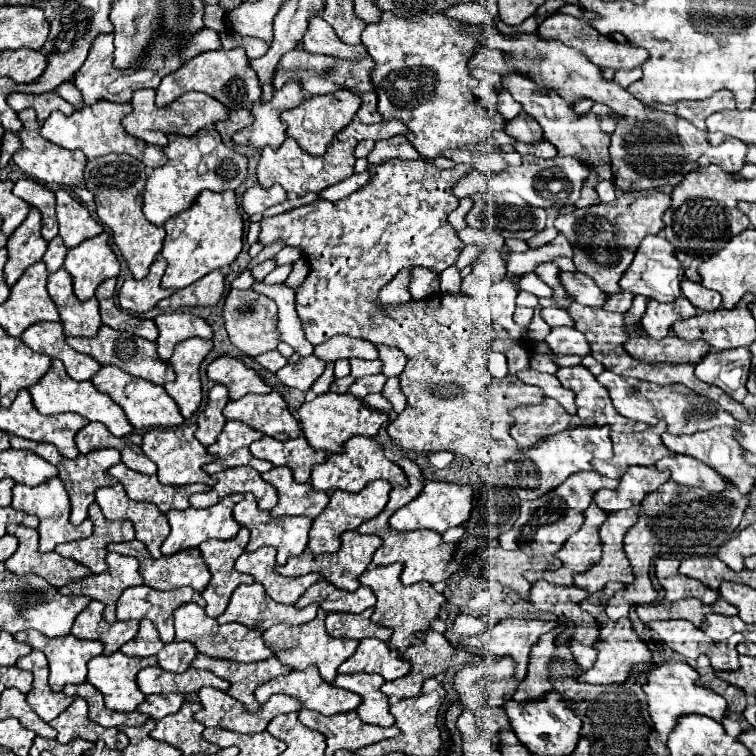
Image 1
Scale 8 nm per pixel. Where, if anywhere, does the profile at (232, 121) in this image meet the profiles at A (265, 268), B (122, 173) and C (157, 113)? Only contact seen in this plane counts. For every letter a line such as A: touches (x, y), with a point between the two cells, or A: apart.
A: apart
B: apart
C: touches (221, 120)

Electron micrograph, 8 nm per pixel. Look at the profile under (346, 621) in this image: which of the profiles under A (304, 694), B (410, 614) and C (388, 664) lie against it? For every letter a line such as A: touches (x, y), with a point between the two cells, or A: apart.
A: apart
B: touches (381, 625)
C: touches (374, 637)

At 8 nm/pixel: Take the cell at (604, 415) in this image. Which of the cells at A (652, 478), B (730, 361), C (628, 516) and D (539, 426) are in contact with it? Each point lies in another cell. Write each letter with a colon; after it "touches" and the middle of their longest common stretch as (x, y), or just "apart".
A: apart
B: apart
C: apart
D: touches (585, 419)

